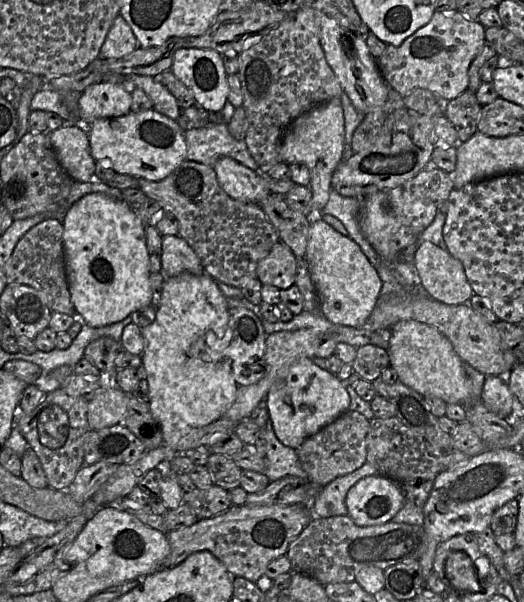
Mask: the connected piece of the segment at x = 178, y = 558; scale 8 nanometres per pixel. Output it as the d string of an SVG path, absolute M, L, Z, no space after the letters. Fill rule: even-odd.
M301 504L232 505L218 516L199 519L191 526L169 531L167 538L171 551L164 568L180 564L195 552L207 550L219 559L233 576L256 583L265 574L270 561L286 555L290 544L310 521L310 512Z

